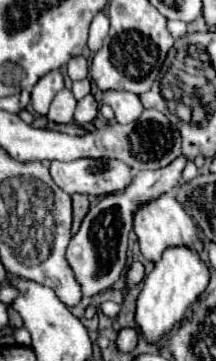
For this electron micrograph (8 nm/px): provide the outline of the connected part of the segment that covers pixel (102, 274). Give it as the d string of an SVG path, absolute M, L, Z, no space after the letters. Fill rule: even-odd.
M177 157L173 163L169 163L163 169L139 171L135 175L135 181L129 185L129 189L107 195L105 199L101 199L97 205L93 205L89 209L89 213L85 215L85 219L81 223L79 233L71 237L71 243L67 247L67 261L69 261L77 281L81 281L83 295L89 297L89 295L99 293L101 289L109 289L121 277L121 273L125 269L127 237L129 237L129 231L133 229L135 211L141 205L151 203L165 193L173 193L173 189L181 181L181 171L183 171L185 163L187 163L185 157Z

